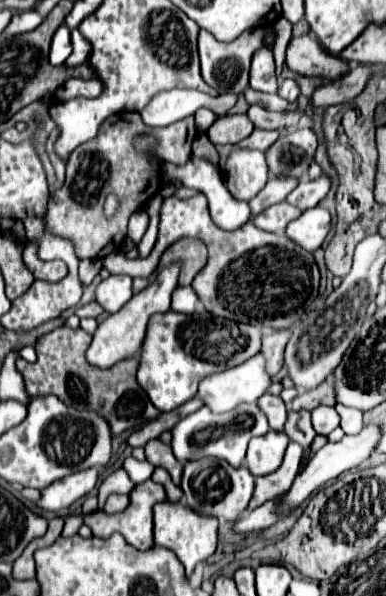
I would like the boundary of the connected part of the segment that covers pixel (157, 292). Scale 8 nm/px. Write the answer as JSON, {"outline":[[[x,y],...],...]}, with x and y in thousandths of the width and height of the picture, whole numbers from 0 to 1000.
{"outline":[[[461,441],[435,445],[394,478],[368,485],[358,495],[342,495],[342,502],[311,522],[280,529],[254,545],[254,552],[244,559],[244,569],[238,569],[238,576],[233,576],[228,589],[223,589],[223,606],[238,616],[275,619],[275,616],[285,616],[285,612],[295,612],[295,609],[306,609],[316,602],[358,599],[358,589],[368,582],[368,572],[373,572],[373,562],[378,562],[378,542],[383,542],[389,529],[425,525],[425,522],[440,518],[440,495],[461,478],[461,458],[466,458]]]}

